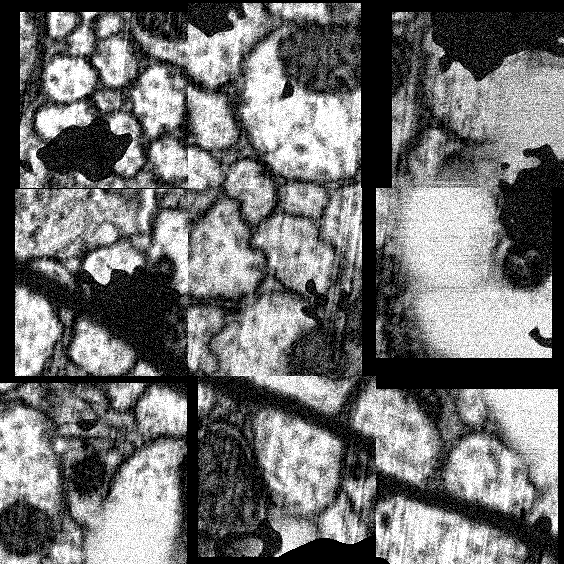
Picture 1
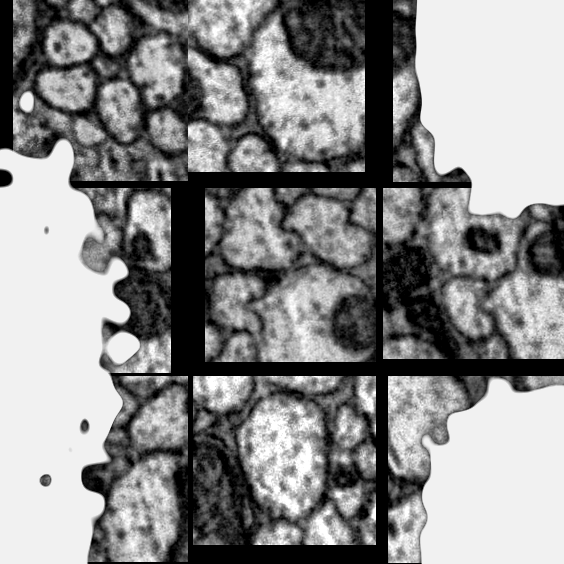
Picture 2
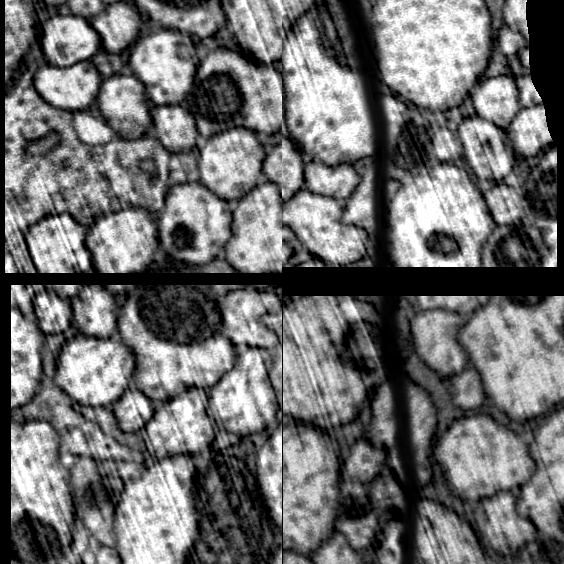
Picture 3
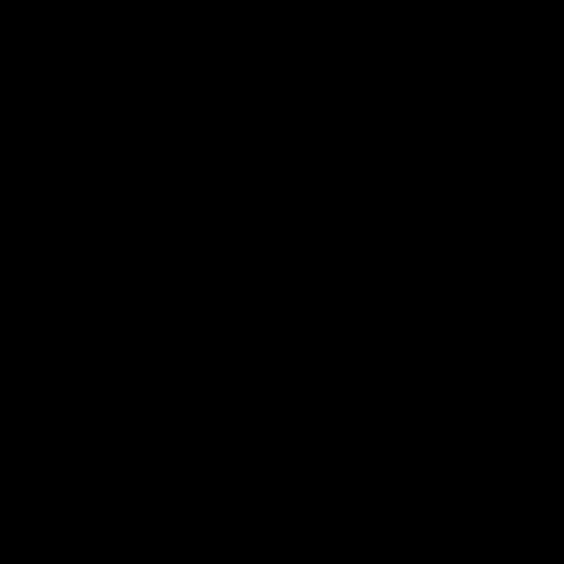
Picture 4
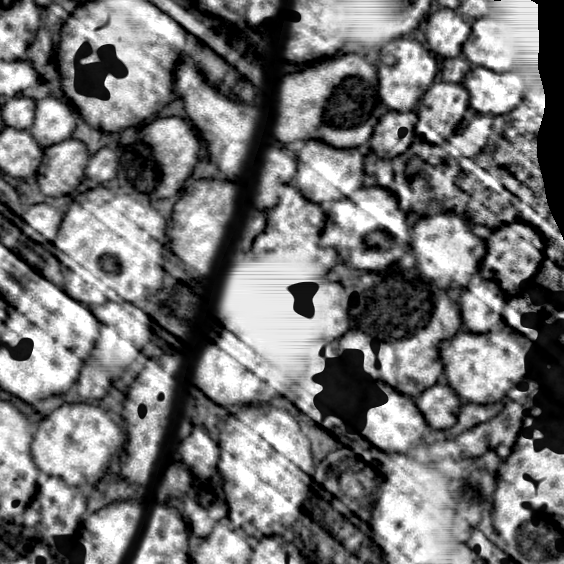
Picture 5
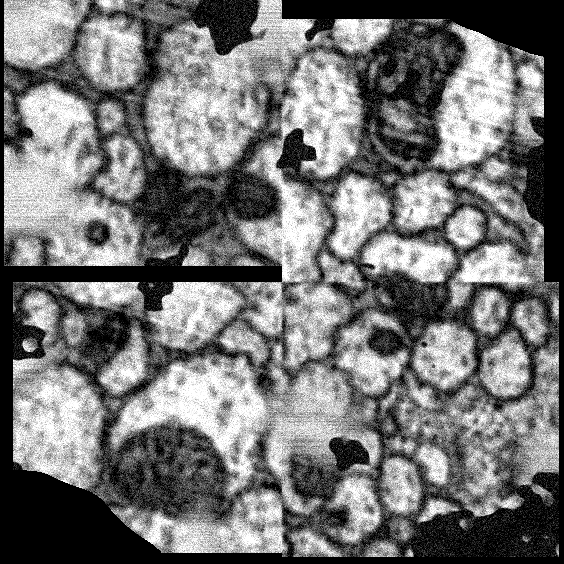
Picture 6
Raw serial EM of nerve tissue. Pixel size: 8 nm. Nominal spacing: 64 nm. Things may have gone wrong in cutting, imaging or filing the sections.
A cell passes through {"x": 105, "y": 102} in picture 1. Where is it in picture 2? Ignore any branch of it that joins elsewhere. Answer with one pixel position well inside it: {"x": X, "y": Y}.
{"x": 106, "y": 68}

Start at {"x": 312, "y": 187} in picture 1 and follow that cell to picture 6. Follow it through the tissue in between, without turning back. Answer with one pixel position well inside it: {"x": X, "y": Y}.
{"x": 237, "y": 337}

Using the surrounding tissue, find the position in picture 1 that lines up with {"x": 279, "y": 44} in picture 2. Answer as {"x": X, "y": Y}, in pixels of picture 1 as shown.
{"x": 270, "y": 71}

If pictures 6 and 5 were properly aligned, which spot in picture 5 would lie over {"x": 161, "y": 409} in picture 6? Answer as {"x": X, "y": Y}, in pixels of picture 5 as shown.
{"x": 227, "y": 120}

